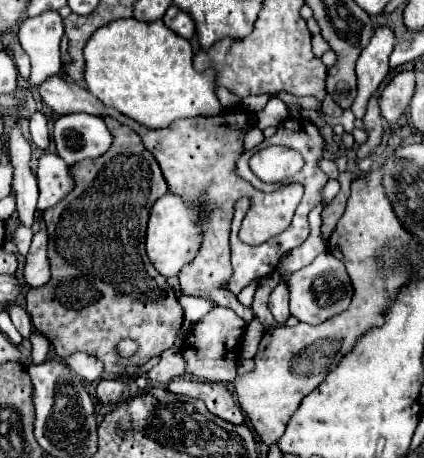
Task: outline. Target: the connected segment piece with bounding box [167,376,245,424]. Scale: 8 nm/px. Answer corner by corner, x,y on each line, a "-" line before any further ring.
181,376
181,378
171,380
167,390
173,394
185,394
185,396
193,396
193,398
203,400
205,406
209,408
209,412
213,412
215,416
221,416
223,420
227,420
231,424
245,422
241,406
237,404
235,396
231,394
231,390
225,384
217,384
217,382
209,384
209,382

